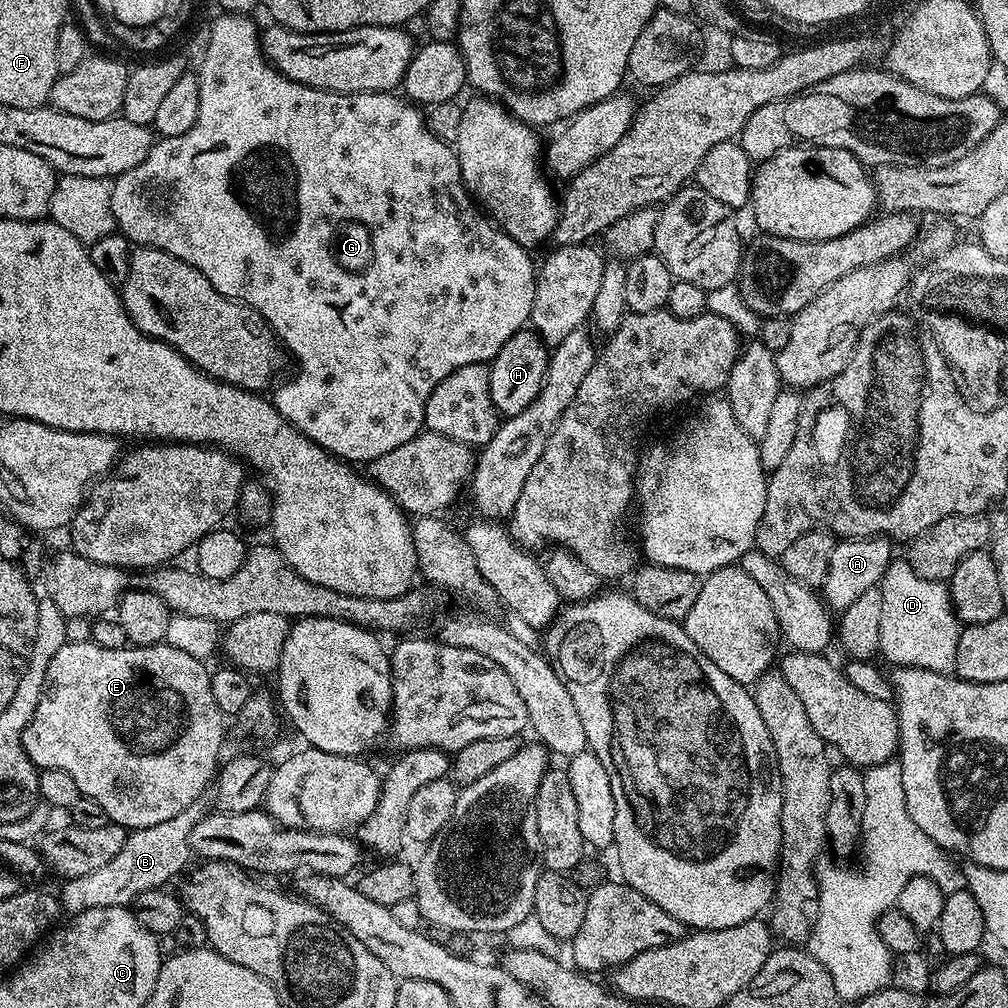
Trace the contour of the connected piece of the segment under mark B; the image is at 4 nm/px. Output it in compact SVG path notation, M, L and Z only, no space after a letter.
M200 802L192 804L182 814L166 822L158 822L158 826L129 831L122 854L118 854L107 866L102 866L102 870L93 870L91 874L82 874L82 878L63 881L64 889L58 892L63 909L75 914L99 908L122 908L131 905L138 894L146 894L146 890L165 887L169 883L167 880L174 879L180 871L183 873L189 867L188 859L193 859L190 834L206 814L202 805Z

